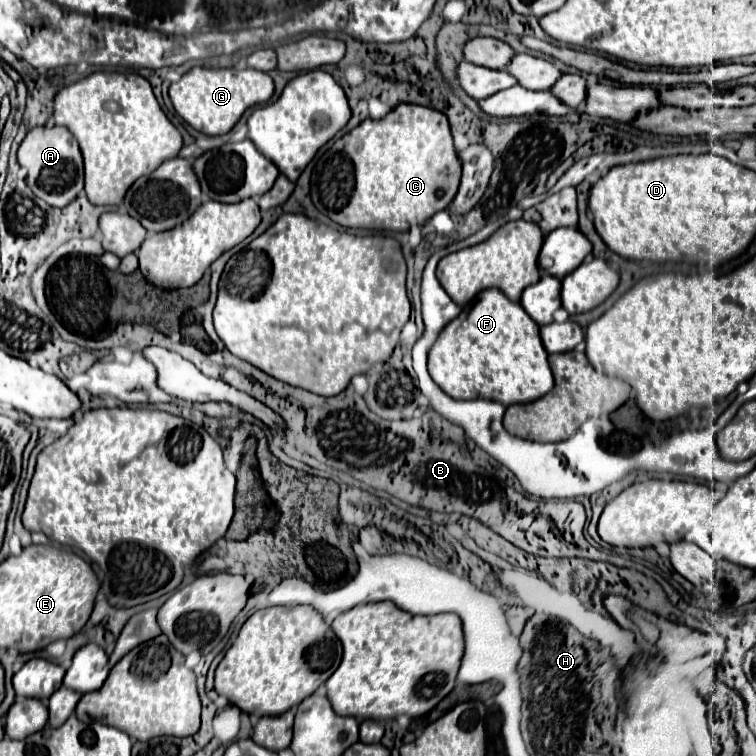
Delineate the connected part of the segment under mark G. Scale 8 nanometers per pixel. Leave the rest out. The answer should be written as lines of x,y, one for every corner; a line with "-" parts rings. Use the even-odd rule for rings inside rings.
192,68
186,72
178,82
170,86
170,100
174,104
174,110
198,132
208,136
228,134
234,124
240,120
240,116
256,106
264,104
274,94
274,82
268,74
252,68

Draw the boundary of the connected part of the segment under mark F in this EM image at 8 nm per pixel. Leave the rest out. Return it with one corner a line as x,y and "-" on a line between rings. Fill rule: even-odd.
496,288
480,292
470,304
462,308
462,314
442,330
436,344
428,352
428,372
432,380
454,400
486,398
504,406
528,404
548,394
554,386
552,370
548,366
548,352
542,346
538,324
524,312
522,304
508,300

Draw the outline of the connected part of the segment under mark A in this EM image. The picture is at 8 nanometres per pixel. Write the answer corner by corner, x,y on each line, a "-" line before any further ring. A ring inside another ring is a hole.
34,126
32,130
28,130
26,138
18,146
16,158
18,164
26,168
26,180
30,190
50,206
68,206
84,188
82,152
72,132
68,132
68,128
64,126

